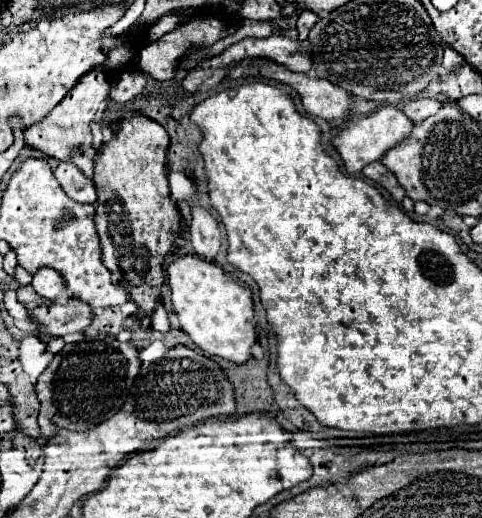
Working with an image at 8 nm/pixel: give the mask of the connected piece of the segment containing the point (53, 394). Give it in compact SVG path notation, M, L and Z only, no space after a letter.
M115 336L85 338L65 344L37 380L35 390L41 402L39 416L49 418L59 428L77 432L91 430L121 408L139 368L139 348L131 342L119 342Z

